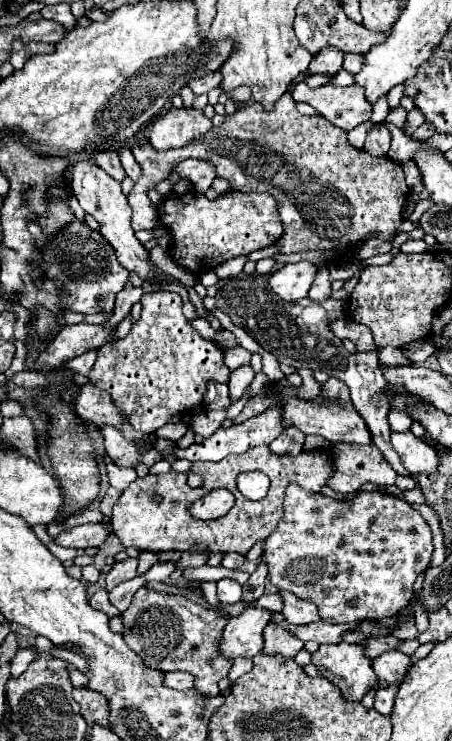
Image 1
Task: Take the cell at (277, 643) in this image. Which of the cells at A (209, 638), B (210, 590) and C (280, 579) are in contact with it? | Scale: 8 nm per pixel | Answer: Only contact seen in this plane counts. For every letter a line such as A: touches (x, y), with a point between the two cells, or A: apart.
A: apart
B: apart
C: apart

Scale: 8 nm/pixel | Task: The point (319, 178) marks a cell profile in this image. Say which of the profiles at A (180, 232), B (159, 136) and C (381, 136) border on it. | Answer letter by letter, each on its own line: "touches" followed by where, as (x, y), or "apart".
A: touches (274, 200)
B: touches (179, 146)
C: touches (373, 154)

